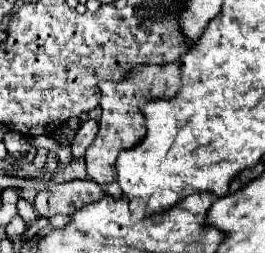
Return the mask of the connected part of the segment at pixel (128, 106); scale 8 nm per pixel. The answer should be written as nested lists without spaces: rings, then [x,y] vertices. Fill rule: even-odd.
[[[178,62],[172,64],[164,64],[164,66],[156,66],[156,68],[136,68],[136,72],[132,72],[132,76],[128,76],[128,80],[122,82],[102,82],[100,90],[102,90],[102,116],[100,116],[100,132],[98,138],[94,140],[94,144],[86,150],[86,174],[90,180],[98,182],[106,194],[110,196],[122,196],[122,190],[116,184],[116,158],[120,150],[130,150],[134,148],[144,136],[146,136],[146,128],[144,128],[144,114],[142,108],[146,106],[146,102],[152,100],[170,100],[178,94],[180,88],[180,66]]]

